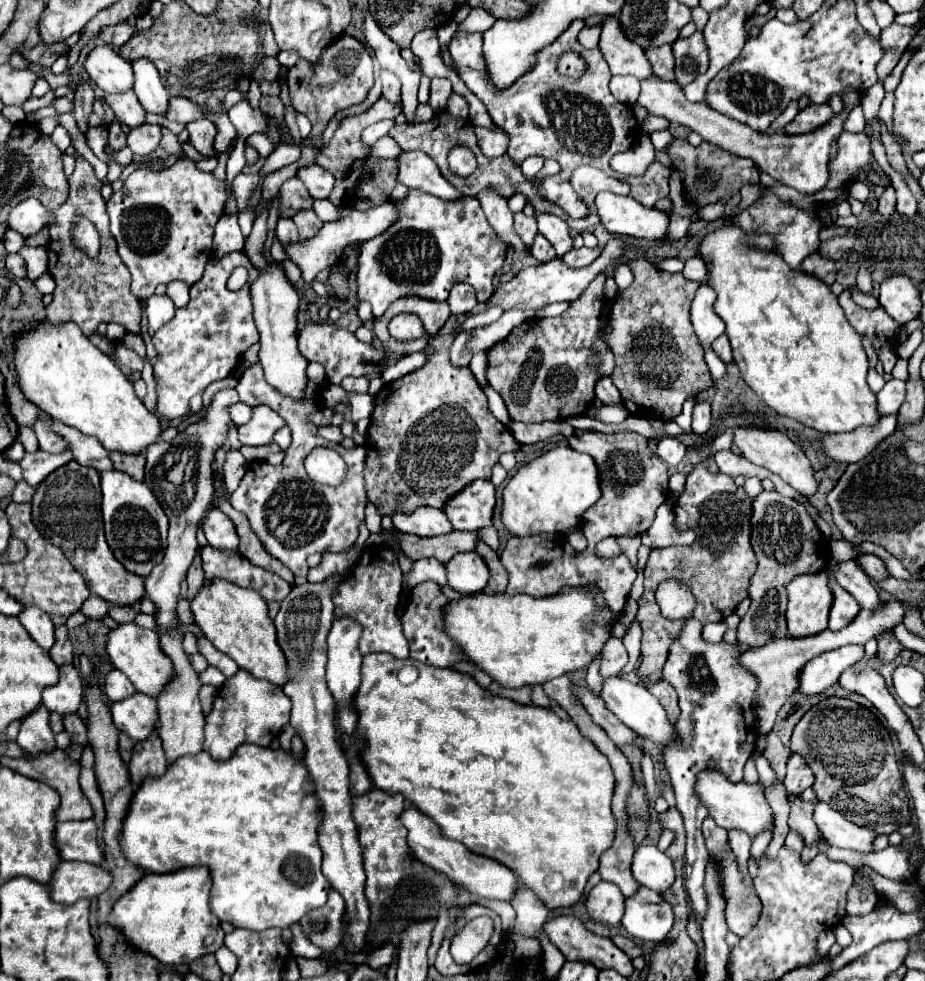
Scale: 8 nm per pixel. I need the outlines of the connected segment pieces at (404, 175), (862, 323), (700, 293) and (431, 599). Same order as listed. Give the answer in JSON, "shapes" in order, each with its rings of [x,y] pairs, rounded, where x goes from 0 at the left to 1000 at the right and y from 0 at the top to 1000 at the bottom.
{"shapes":[[[[446,153],[440,157],[434,155],[429,159],[429,167],[431,167],[429,183],[434,188],[438,188],[440,192],[451,192],[451,194],[468,198],[472,202],[496,202],[498,200],[498,196],[494,196],[477,179],[472,167],[462,157],[457,157],[453,153]]],[[[914,294],[907,300],[907,310],[916,320],[916,326],[920,328],[920,332],[935,343],[942,353],[948,357],[950,369],[955,371],[957,379],[963,379],[968,369],[970,369],[970,334],[972,330],[955,316],[955,312],[946,314],[946,316],[935,316],[931,312],[926,312],[920,304],[920,296]]],[[[758,290],[747,310],[747,328],[760,357],[769,357],[769,351],[784,338],[784,330],[771,318],[771,308],[773,308],[771,296]]],[[[470,593],[451,595],[444,601],[444,610],[442,610],[442,616],[438,620],[438,626],[434,628],[434,636],[436,636],[436,644],[442,652],[446,673],[462,675],[462,677],[472,679],[472,681],[483,681],[483,679],[488,681],[492,673],[501,673],[501,667],[494,661],[494,656],[477,640],[477,626],[479,626],[479,618],[483,614],[485,612],[479,608],[475,595],[470,595]]]]}

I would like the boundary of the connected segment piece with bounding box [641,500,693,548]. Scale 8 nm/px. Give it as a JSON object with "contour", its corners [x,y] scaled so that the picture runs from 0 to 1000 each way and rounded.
{"contour":[[[721,510],[710,518],[710,526],[704,538],[693,546],[693,550],[699,559],[721,559],[723,555],[743,557],[745,552],[749,552],[749,542],[736,542],[736,544],[728,542],[728,516]]]}

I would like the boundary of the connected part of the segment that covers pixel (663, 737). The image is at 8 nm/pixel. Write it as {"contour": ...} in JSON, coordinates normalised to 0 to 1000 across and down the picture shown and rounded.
{"contour":[[[658,689],[652,693],[652,701],[650,707],[652,716],[656,718],[656,722],[680,742],[689,744],[689,748],[693,748],[693,752],[702,752],[708,758],[721,760],[728,752],[730,752],[730,744],[728,738],[721,734],[721,728],[717,724],[717,720],[710,716],[710,712],[706,712],[697,699],[693,697],[684,697],[674,689]]]}

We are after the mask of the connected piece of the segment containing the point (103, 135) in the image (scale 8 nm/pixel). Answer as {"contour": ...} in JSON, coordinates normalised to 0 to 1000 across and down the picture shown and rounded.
{"contour":[[[111,128],[96,130],[96,133],[94,133],[94,137],[92,137],[92,141],[94,141],[96,151],[103,155],[103,159],[105,159],[107,163],[116,165],[116,161],[114,161],[114,149],[116,149],[116,130],[111,130]]]}

